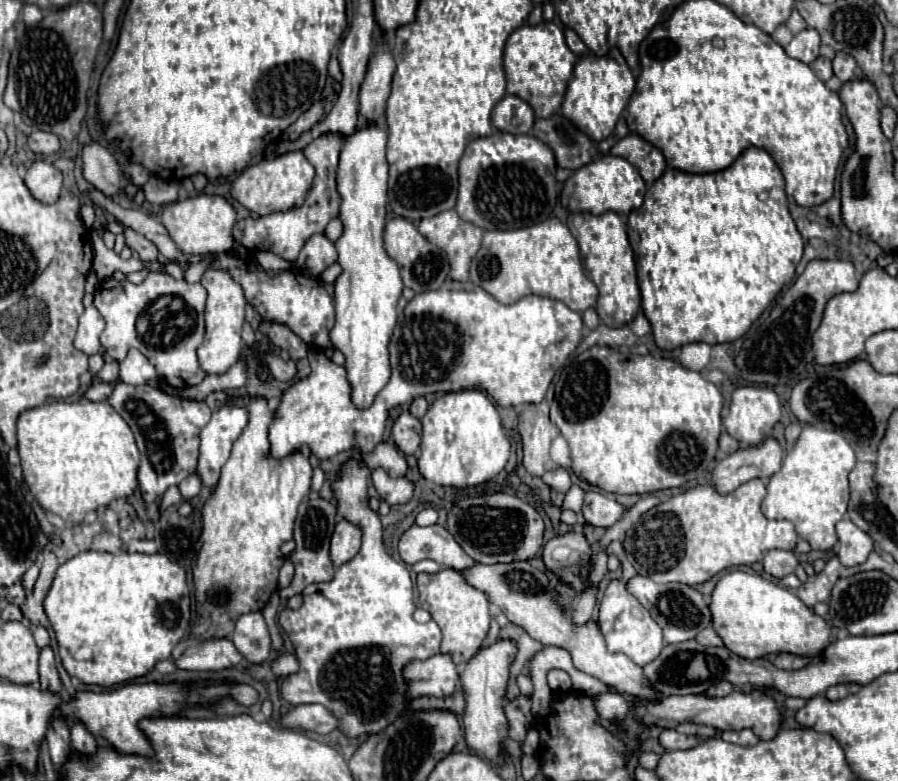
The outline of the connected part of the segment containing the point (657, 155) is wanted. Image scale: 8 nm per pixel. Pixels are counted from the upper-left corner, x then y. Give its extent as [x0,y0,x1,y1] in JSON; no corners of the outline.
[610,134,666,186]

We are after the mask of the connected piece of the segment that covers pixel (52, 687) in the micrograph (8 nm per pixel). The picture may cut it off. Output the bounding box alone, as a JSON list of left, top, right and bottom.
[38,648,62,694]

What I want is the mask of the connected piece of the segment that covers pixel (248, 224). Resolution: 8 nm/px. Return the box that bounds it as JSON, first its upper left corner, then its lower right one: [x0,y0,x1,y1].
[232,132,344,262]

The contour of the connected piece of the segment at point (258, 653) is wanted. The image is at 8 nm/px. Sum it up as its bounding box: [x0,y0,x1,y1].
[232,612,270,664]

